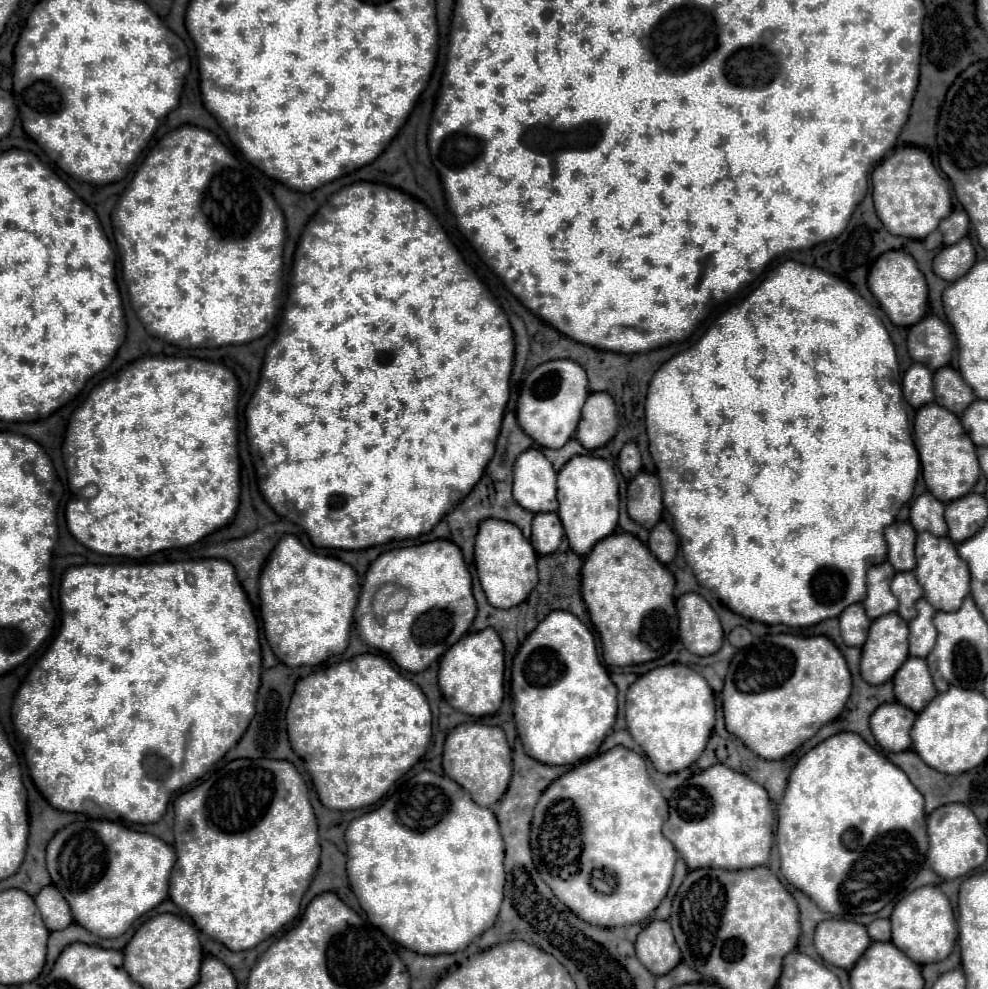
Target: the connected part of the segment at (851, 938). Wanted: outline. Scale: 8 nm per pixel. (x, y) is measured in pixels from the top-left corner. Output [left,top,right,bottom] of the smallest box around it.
[815,919,871,969]

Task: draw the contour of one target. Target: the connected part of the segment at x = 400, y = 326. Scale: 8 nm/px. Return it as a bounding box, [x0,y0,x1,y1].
[245,183,513,551]

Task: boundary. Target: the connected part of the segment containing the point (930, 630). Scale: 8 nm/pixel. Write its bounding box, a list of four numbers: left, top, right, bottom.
[909,599,937,659]

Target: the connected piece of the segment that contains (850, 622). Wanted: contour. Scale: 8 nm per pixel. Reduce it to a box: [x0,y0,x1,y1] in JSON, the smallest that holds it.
[841,603,871,647]

